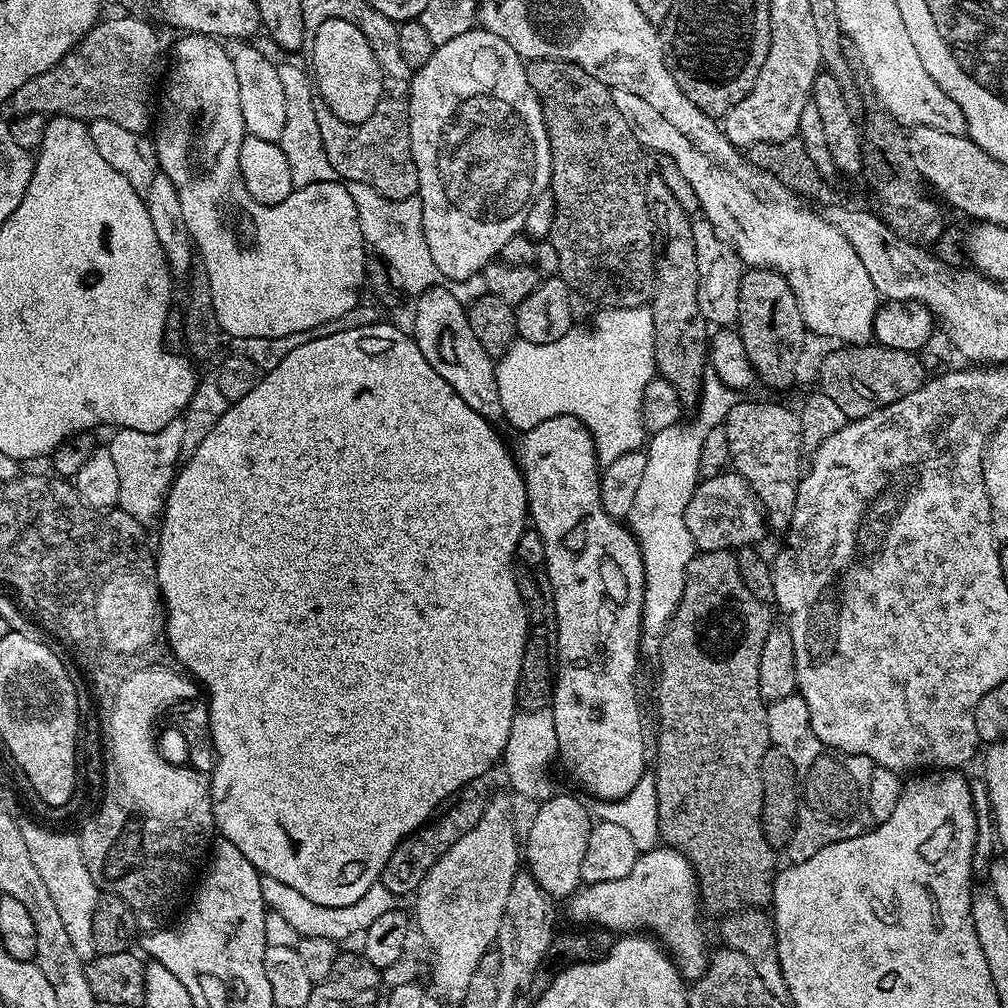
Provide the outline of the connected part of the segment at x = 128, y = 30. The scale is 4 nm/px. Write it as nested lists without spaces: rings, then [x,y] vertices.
[[[124,15],[128,16],[101,19],[55,66],[18,86],[10,101],[13,113],[16,116],[42,114],[46,118],[73,116],[75,120],[85,122],[106,118],[110,122],[118,122],[118,126],[125,130],[147,133],[154,124],[152,87],[156,84],[156,63],[160,60],[160,36],[146,21],[136,17],[139,15]]]

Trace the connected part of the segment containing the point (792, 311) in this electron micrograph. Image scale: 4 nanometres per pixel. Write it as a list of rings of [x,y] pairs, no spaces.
[[[748,268],[740,280],[738,310],[734,317],[742,345],[755,372],[755,379],[768,388],[788,388],[796,380],[806,329],[798,298],[782,274],[769,268]]]

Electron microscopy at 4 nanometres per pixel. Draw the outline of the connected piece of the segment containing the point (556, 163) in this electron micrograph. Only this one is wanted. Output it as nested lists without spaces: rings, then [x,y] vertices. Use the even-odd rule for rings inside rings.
[[[533,60],[526,67],[526,78],[542,106],[542,114],[546,122],[546,134],[550,142],[552,151],[552,182],[550,191],[554,202],[556,203],[556,213],[554,214],[554,226],[550,242],[554,250],[558,250],[558,266],[560,271],[558,275],[568,283],[573,293],[585,296],[588,300],[597,300],[597,305],[606,308],[642,308],[651,301],[653,294],[656,292],[656,254],[658,251],[658,241],[654,235],[652,227],[652,215],[646,202],[646,182],[650,175],[648,164],[644,161],[646,149],[634,138],[634,130],[618,114],[618,106],[614,106],[612,101],[612,89],[603,84],[598,78],[586,74],[577,64],[571,64],[565,60]]]

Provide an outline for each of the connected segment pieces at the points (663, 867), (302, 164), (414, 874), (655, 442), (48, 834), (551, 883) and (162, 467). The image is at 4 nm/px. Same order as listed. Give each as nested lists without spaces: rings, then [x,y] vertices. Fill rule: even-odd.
[[[657,846],[649,852],[640,852],[634,867],[623,878],[613,878],[611,882],[598,882],[581,887],[567,904],[569,914],[580,923],[577,925],[603,928],[605,932],[613,934],[651,934],[672,957],[685,981],[695,982],[708,969],[710,947],[708,948],[708,940],[704,937],[704,924],[700,921],[700,886],[696,882],[696,872],[692,869],[691,862],[678,850]]]
[[[276,64],[279,82],[286,96],[286,124],[279,141],[282,154],[286,154],[288,179],[296,188],[313,184],[315,180],[331,180],[334,173],[322,146],[322,134],[318,134],[317,115],[314,114],[314,80],[296,64]]]
[[[473,782],[460,789],[451,800],[447,801],[446,807],[439,815],[429,820],[413,835],[406,837],[396,847],[394,854],[390,854],[378,883],[386,886],[386,890],[390,890],[392,896],[411,897],[422,882],[422,878],[426,878],[430,866],[434,866],[434,862],[438,862],[438,858],[442,858],[442,854],[446,854],[446,850],[450,850],[450,846],[454,846],[454,842],[462,838],[462,834],[474,830],[474,826],[484,816],[490,799],[490,792],[487,792],[482,785],[483,783]]]
[[[711,366],[705,367],[700,385],[700,402],[696,410],[698,416],[689,424],[681,422],[653,431],[652,441],[646,445],[646,470],[642,474],[642,483],[638,485],[634,506],[630,506],[630,514],[626,518],[627,527],[640,543],[640,553],[644,563],[644,601],[640,626],[645,637],[663,637],[668,624],[672,621],[672,616],[678,610],[686,570],[690,566],[692,557],[698,552],[696,544],[690,538],[690,530],[686,530],[686,506],[690,504],[690,498],[702,479],[700,455],[704,452],[704,443],[707,442],[712,428],[721,427],[730,410],[739,402],[739,393],[724,385]]]
[[[26,818],[20,820],[22,838],[26,841],[26,850],[30,850],[30,859],[38,874],[42,874],[42,882],[46,882],[46,890],[50,890],[50,898],[54,898],[54,906],[58,906],[58,915],[66,925],[66,935],[78,958],[89,961],[97,955],[94,946],[94,906],[98,889],[90,878],[90,870],[86,870],[86,862],[82,858],[79,835],[68,832],[51,832],[48,828],[39,828]]]
[[[553,794],[537,808],[540,809],[533,814],[528,828],[528,841],[525,839],[522,844],[527,871],[548,896],[571,897],[582,884],[582,857],[586,854],[586,842],[590,842],[593,813],[578,797],[560,794]]]
[[[179,419],[162,426],[162,430],[157,432],[143,432],[133,428],[113,431],[112,444],[109,443],[107,449],[114,458],[114,466],[118,466],[119,507],[140,524],[151,525],[151,520],[155,521],[163,513],[164,503],[168,500],[168,492],[181,463],[183,425],[183,419]]]

